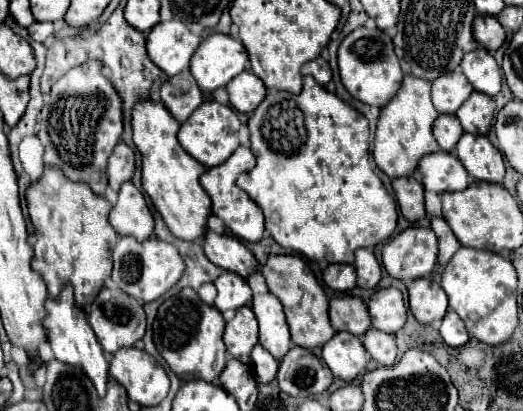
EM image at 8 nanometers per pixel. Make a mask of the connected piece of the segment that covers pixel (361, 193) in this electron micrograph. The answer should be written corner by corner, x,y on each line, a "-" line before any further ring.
304,77
304,89
298,95
270,89
266,99
248,119
248,127
256,167
238,177
238,187
262,209
266,229
278,245
292,249
310,261
354,264
355,251
361,246
374,247
392,237
398,217
396,201
370,167
370,131
368,119
362,113
318,85
314,77

